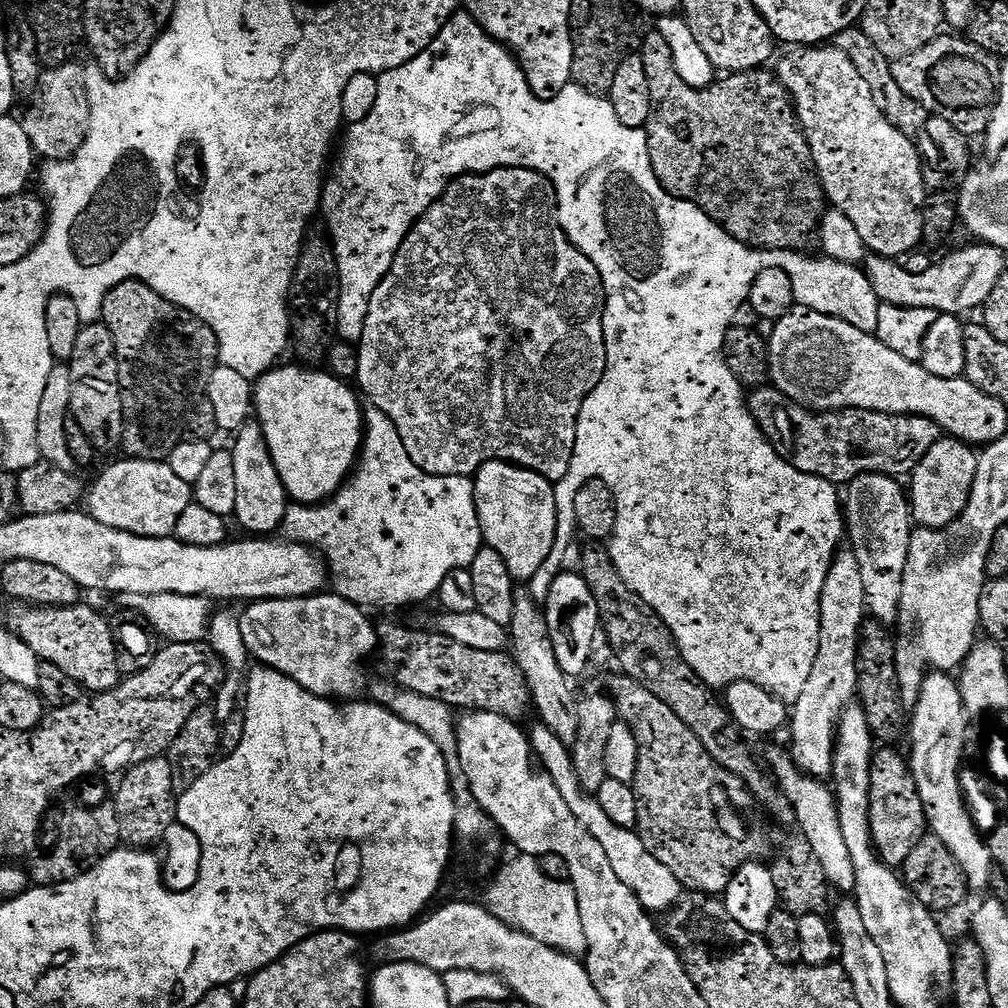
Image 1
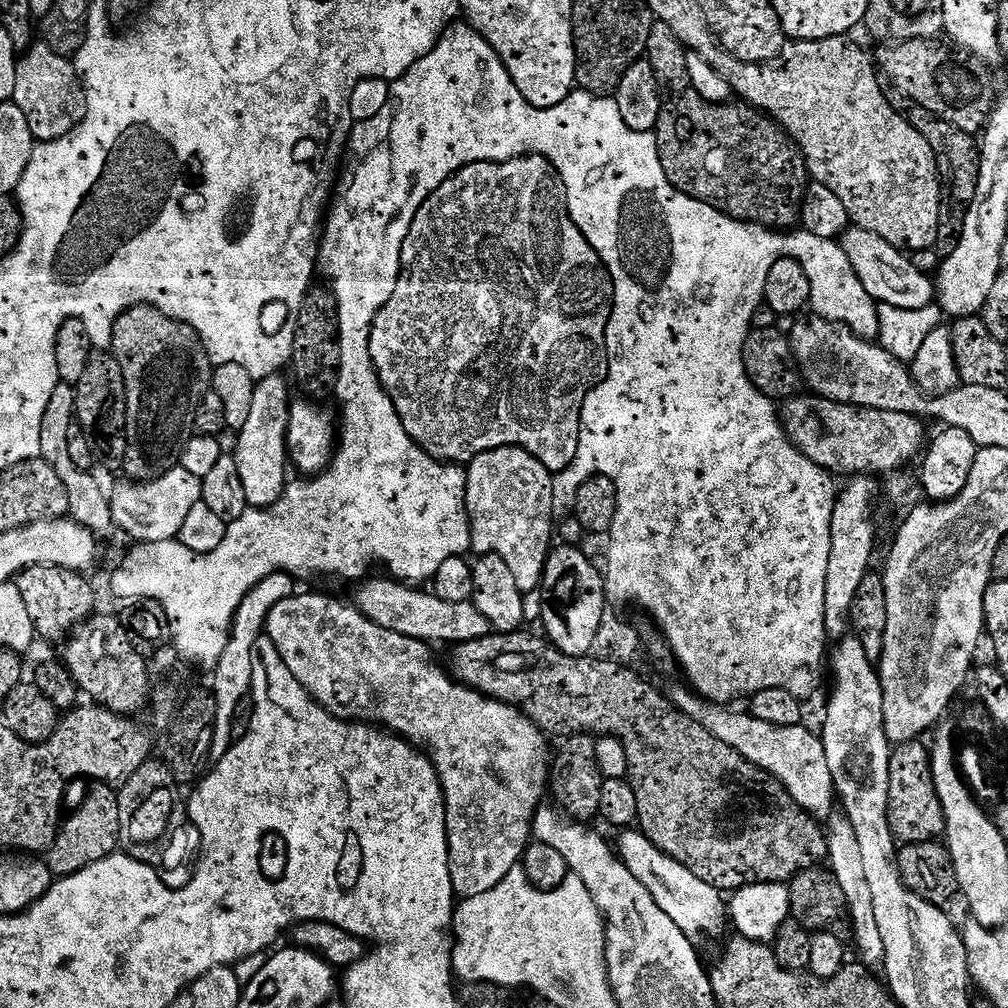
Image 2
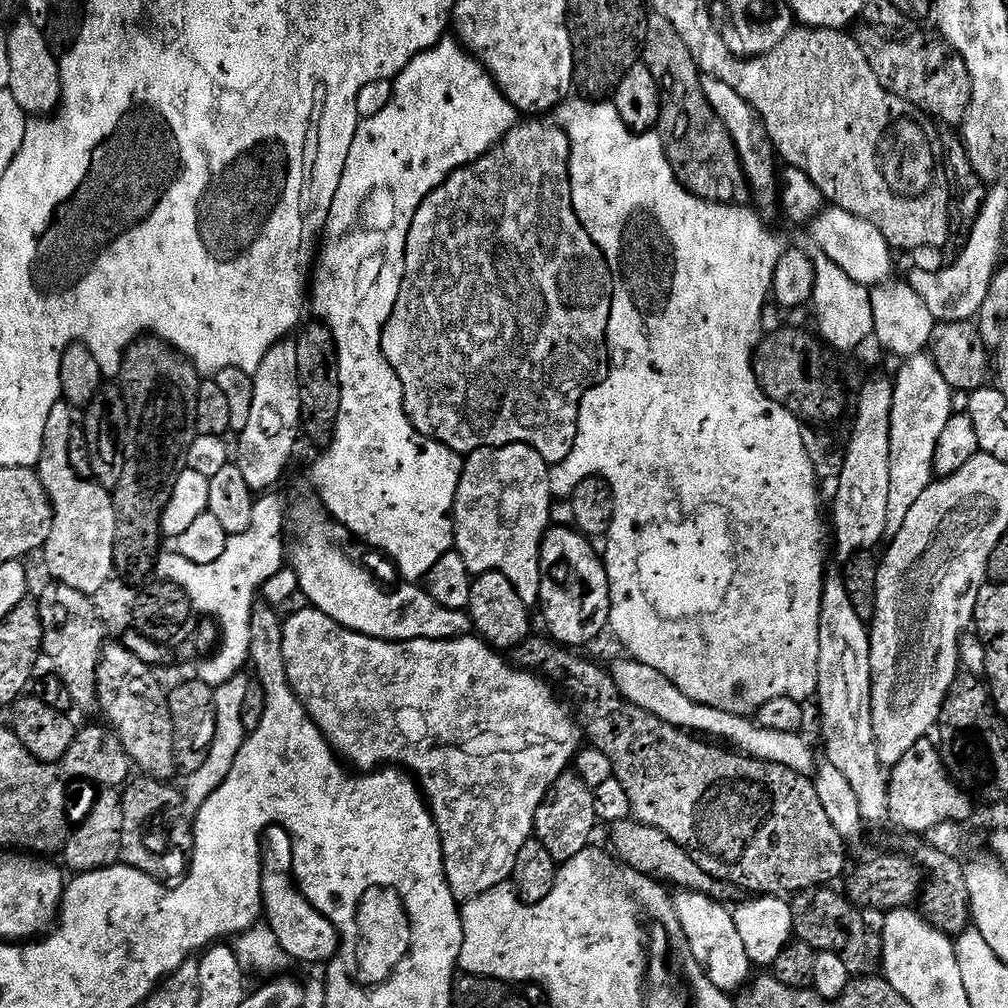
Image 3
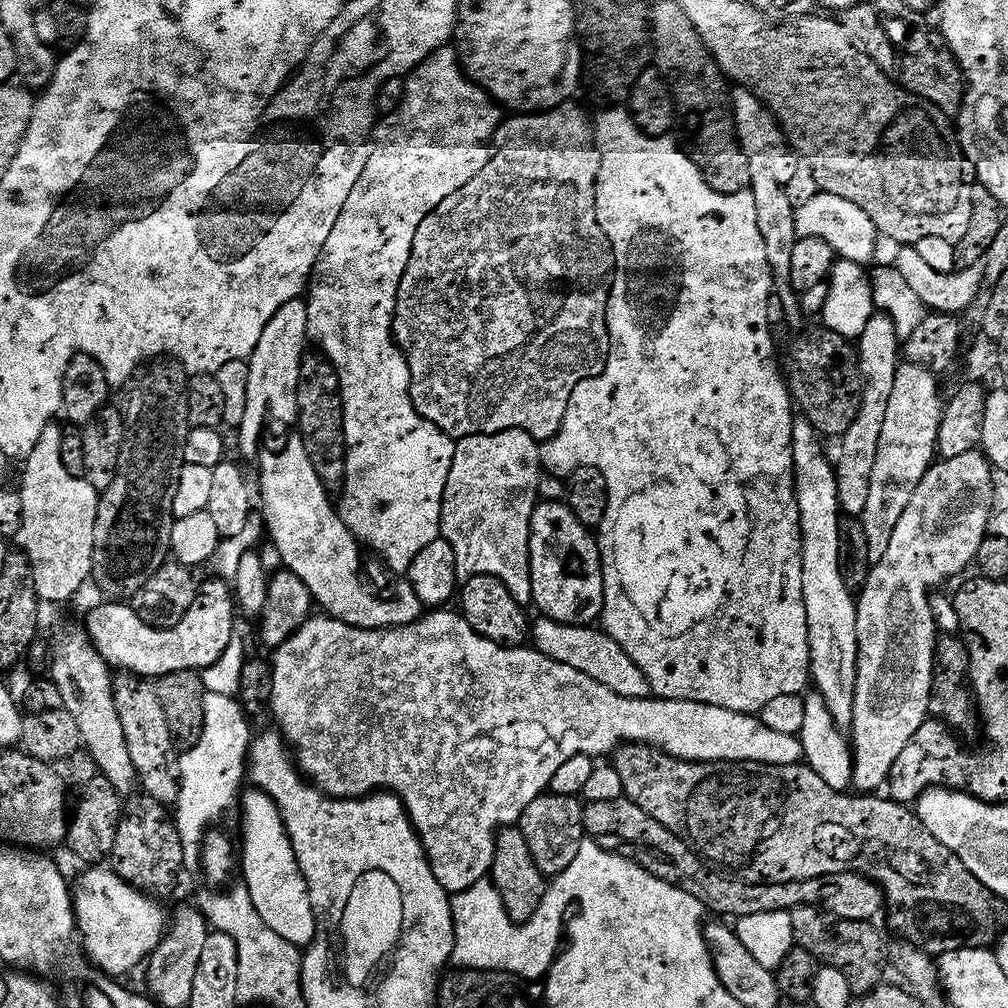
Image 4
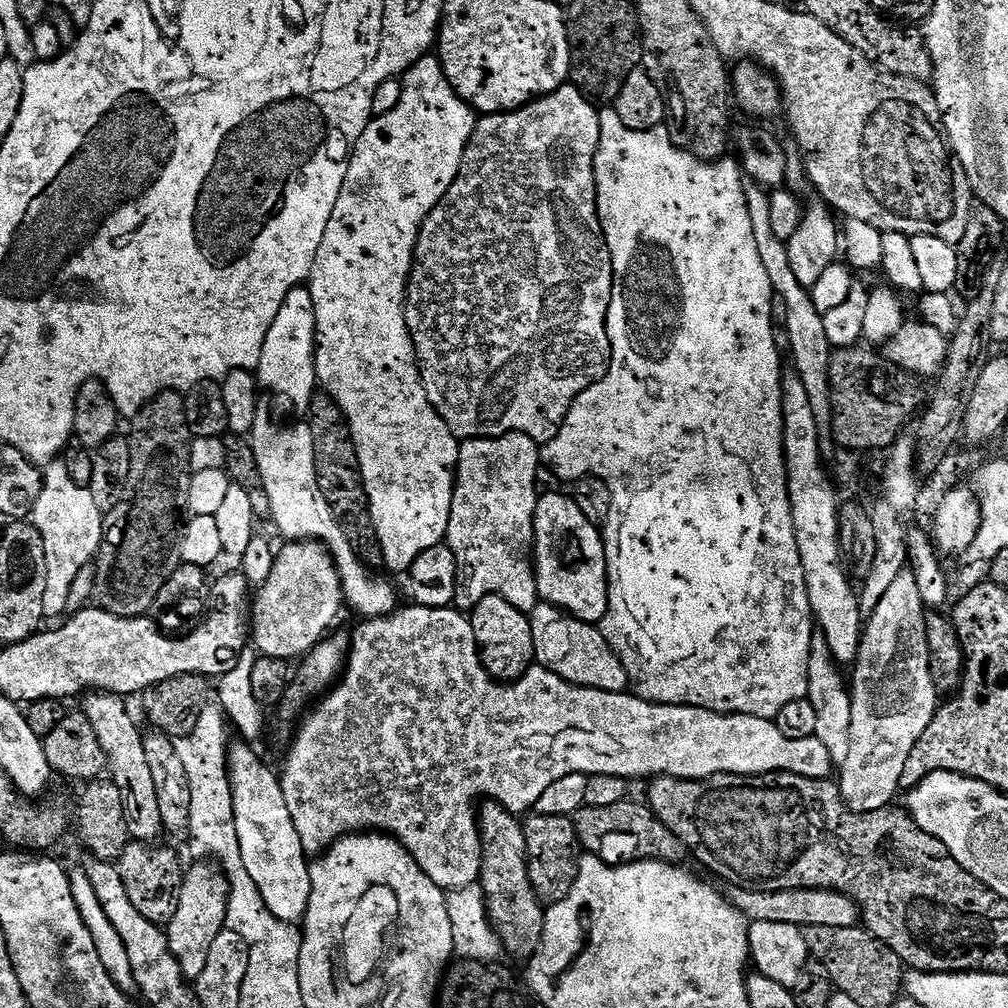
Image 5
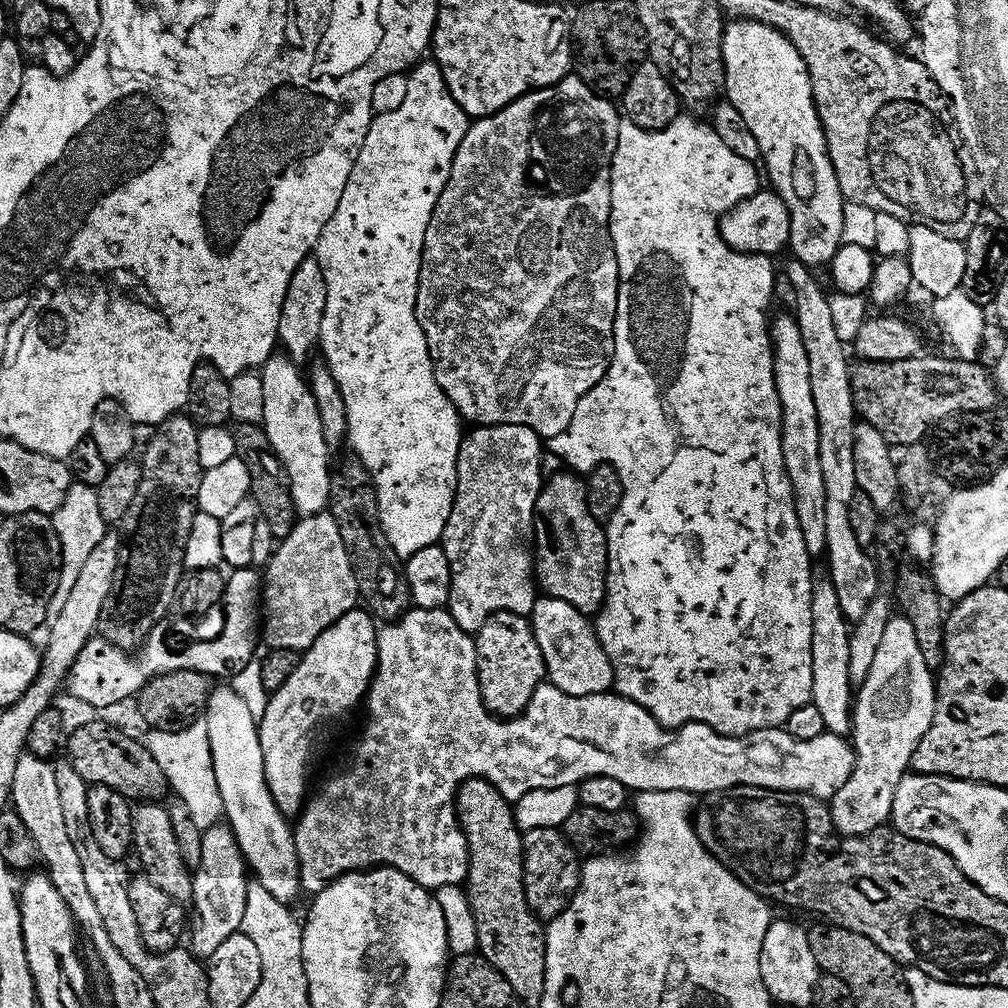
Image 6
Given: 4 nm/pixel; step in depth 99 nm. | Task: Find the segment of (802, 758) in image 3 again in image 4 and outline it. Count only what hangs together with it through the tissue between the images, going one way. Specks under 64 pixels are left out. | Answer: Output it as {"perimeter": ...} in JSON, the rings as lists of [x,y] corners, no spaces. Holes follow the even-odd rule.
{"perimeter":[[[547,618],[533,623],[530,628],[530,640],[536,651],[546,654],[554,662],[562,662],[562,666],[570,666],[578,670],[578,674],[586,674],[586,678],[594,678],[594,682],[602,682],[606,690],[614,690],[614,694],[622,694],[622,698],[646,700],[653,695],[651,684],[646,674],[626,654],[626,650],[607,631],[596,626],[578,624],[559,624]]]}

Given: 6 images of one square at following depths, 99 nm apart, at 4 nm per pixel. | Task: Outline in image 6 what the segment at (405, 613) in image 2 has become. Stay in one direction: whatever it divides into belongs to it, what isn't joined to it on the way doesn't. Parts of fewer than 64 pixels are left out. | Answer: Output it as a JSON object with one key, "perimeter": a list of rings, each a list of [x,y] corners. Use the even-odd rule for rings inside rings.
{"perimeter":[[[273,354],[259,369],[263,385],[265,416],[262,423],[272,452],[284,467],[292,501],[301,517],[325,511],[332,499],[333,469],[328,468],[330,445],[322,430],[322,414],[318,414],[318,402],[314,398],[309,381],[302,373],[301,365],[286,354]]]}

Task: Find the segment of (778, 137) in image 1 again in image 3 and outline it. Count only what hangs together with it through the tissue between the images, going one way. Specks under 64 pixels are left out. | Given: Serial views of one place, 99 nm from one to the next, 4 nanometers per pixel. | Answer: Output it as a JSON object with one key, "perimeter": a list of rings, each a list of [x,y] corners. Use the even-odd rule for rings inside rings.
{"perimeter":[[[649,15],[642,63],[660,83],[662,103],[658,135],[676,179],[687,192],[692,192],[702,200],[710,200],[714,204],[747,205],[750,189],[735,142],[707,101],[703,92],[702,73],[687,49],[686,42],[682,42],[678,30],[674,30],[666,18]]]}

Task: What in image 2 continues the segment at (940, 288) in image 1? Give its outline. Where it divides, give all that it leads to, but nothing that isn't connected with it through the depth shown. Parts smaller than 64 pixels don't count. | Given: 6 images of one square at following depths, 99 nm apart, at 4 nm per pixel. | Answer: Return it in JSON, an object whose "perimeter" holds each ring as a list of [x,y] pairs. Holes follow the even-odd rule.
{"perimeter":[[[852,226],[842,234],[840,243],[862,286],[878,304],[886,304],[898,309],[921,310],[935,301],[933,279],[919,272],[912,265],[909,255],[892,246],[890,242],[886,242],[878,234]]]}

